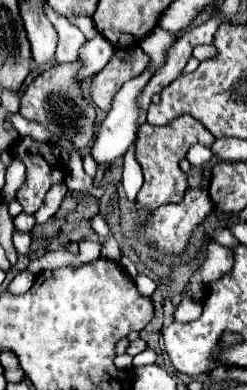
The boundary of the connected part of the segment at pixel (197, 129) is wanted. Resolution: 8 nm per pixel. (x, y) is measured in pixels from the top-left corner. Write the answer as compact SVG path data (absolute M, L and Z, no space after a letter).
M187 114L175 118L167 126L151 126L151 124L141 126L139 140L137 140L137 160L143 168L145 184L135 198L137 212L143 212L143 210L151 212L159 208L161 204L173 204L173 202L183 200L183 194L187 190L187 176L185 172L181 172L179 162L181 158L185 158L187 150L197 142L211 146L215 142L215 136L199 120Z

